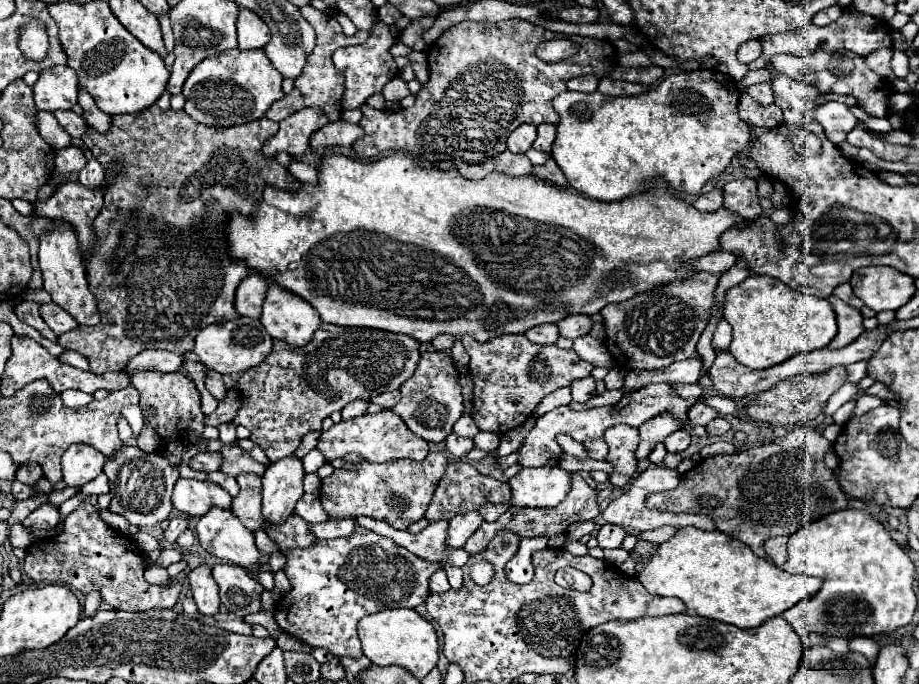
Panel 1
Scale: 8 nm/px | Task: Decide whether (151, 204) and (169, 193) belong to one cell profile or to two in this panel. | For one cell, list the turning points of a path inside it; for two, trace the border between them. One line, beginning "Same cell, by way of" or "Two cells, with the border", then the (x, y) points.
Same cell, by way of (159, 197)

